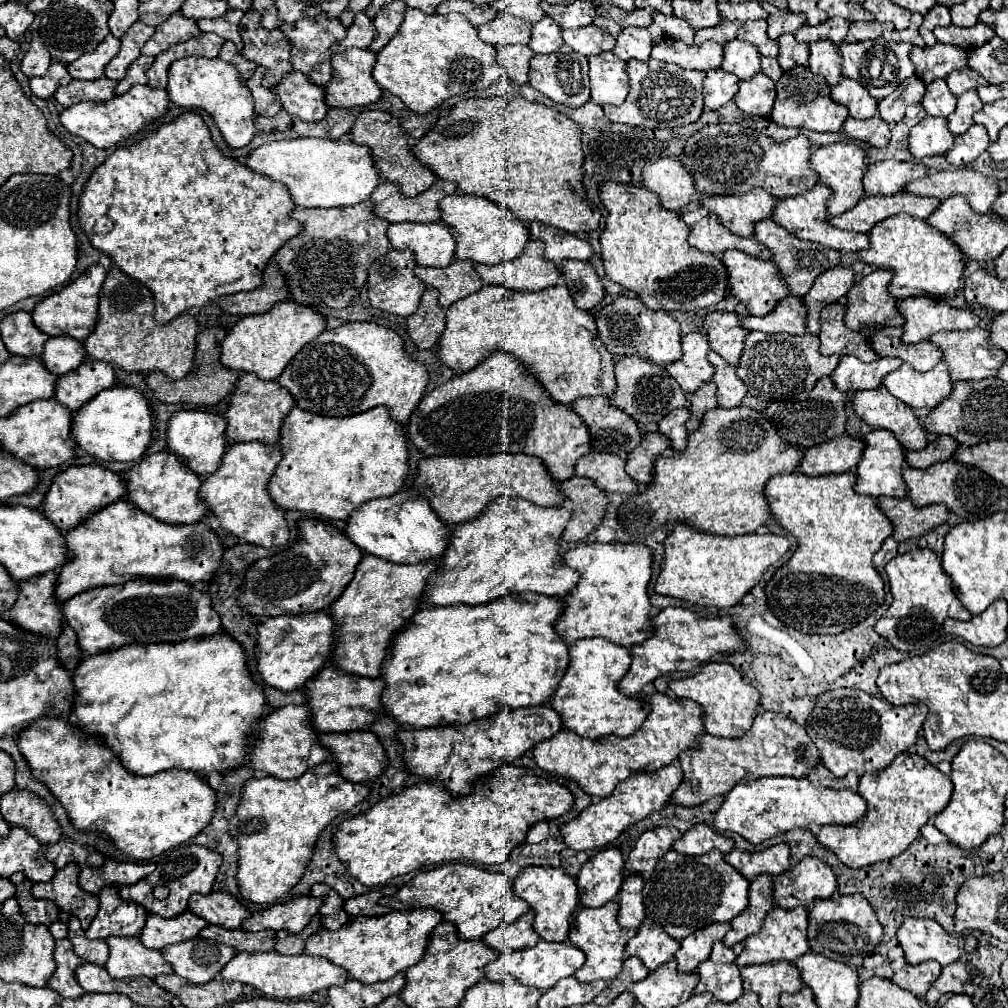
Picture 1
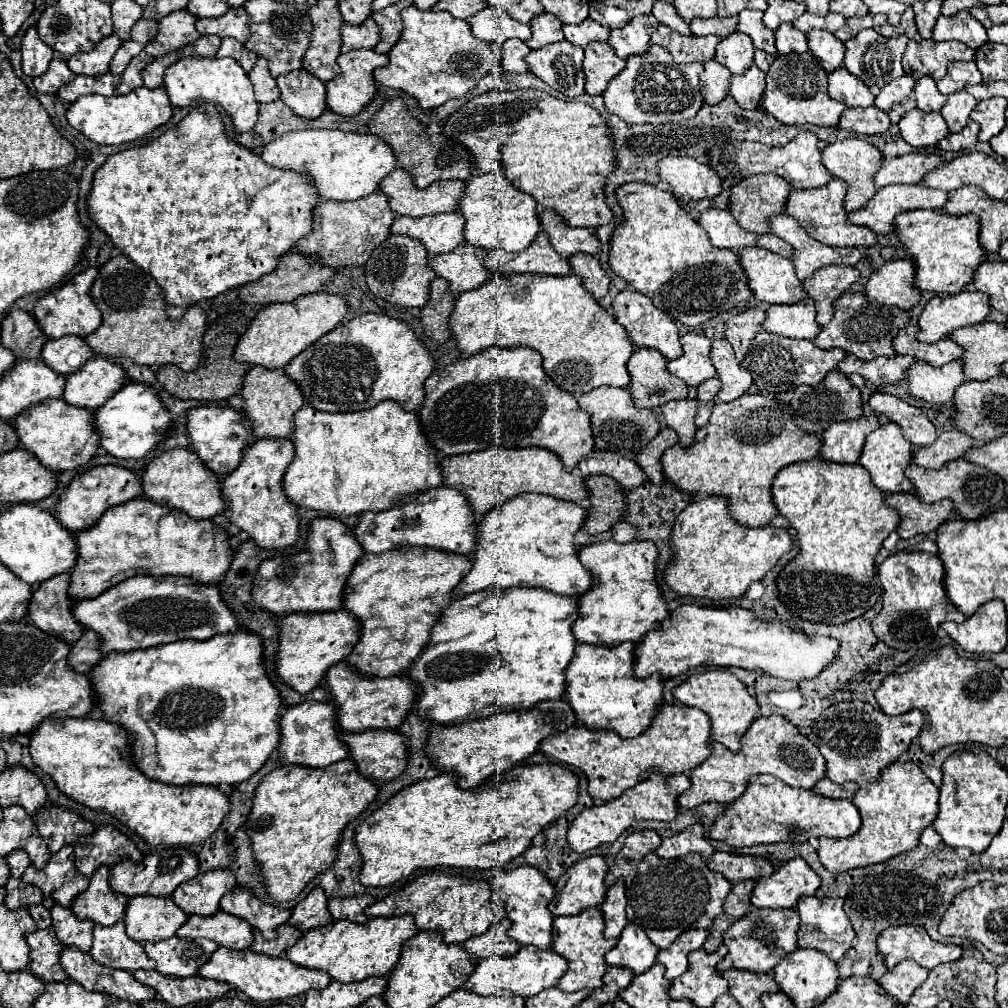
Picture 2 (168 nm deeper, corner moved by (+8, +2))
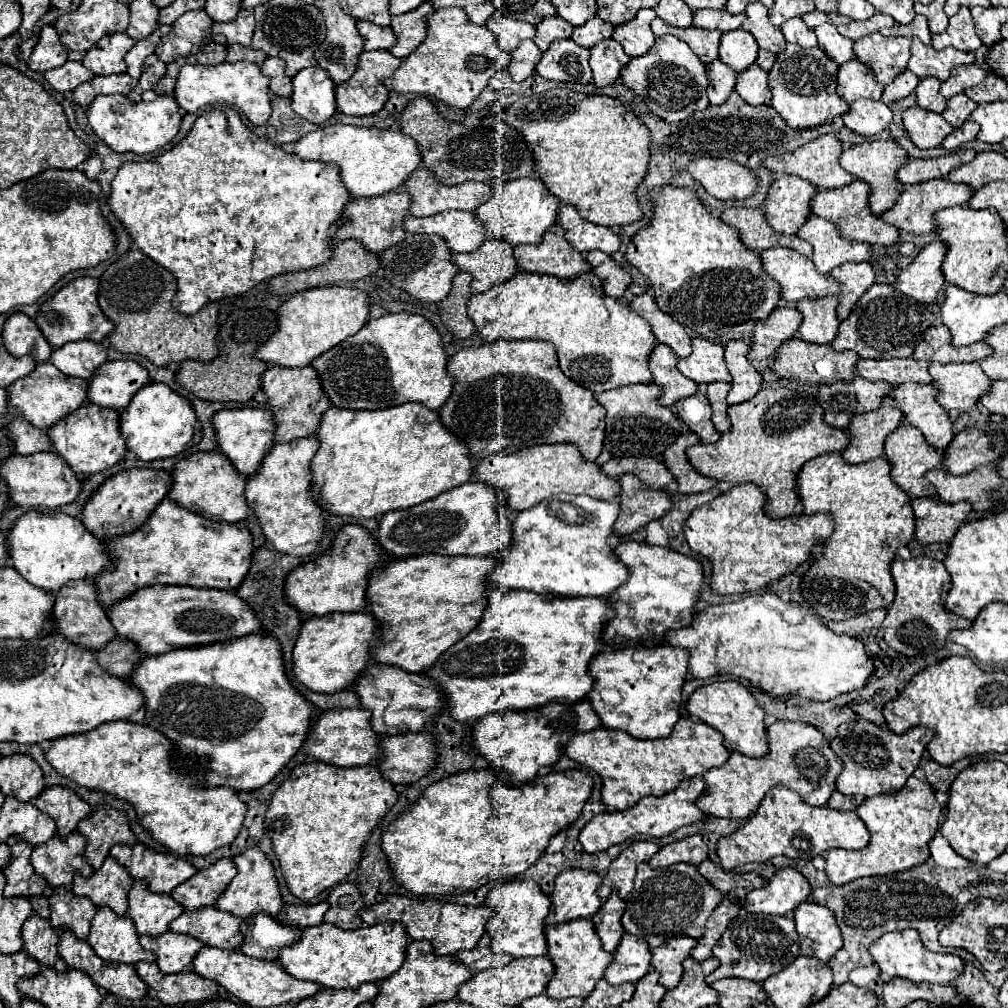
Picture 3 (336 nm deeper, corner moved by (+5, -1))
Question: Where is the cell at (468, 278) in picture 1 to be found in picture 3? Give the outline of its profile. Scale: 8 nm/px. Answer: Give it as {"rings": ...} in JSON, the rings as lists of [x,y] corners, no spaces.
{"rings":[[[487,237],[483,245],[471,253],[453,253],[451,261],[459,267],[459,271],[473,275],[473,293],[483,293],[493,285],[511,279],[517,271],[513,247],[509,243],[503,243],[503,239],[491,237]]]}

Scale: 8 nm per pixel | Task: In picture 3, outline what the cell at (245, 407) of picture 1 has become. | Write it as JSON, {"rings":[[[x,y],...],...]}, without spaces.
{"rings":[[[271,365],[261,377],[261,389],[267,395],[267,403],[273,411],[275,441],[277,443],[313,437],[317,427],[319,427],[323,411],[327,411],[331,407],[329,399],[321,391],[319,377],[317,377],[313,367],[285,369],[285,367],[279,367],[279,365]]]}

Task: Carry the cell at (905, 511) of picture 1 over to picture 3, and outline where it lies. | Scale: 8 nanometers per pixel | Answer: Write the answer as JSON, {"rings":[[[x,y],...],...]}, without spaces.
{"rings":[[[913,499],[915,539],[923,545],[949,543],[957,527],[967,519],[969,503],[943,503],[939,499]]]}

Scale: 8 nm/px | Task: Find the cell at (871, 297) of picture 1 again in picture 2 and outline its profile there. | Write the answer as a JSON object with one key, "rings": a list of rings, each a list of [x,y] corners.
{"rings":[[[890,260],[878,272],[870,276],[864,286],[868,298],[878,300],[882,304],[892,304],[901,310],[909,310],[916,306],[921,298],[917,288],[912,288],[912,260]]]}

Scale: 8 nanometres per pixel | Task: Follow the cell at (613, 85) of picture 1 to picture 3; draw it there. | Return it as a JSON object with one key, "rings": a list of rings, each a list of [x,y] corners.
{"rings":[[[603,39],[591,47],[589,65],[593,69],[593,81],[597,87],[613,85],[627,63],[629,57],[623,53],[623,47],[615,39]]]}

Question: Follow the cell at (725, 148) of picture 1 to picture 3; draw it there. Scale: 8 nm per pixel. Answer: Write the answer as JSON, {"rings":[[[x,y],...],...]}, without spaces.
{"rings":[[[821,135],[819,139],[805,143],[803,147],[795,149],[793,153],[773,155],[773,157],[763,159],[763,167],[767,167],[771,173],[777,173],[777,175],[783,175],[783,173],[799,175],[801,179],[807,179],[817,189],[837,189],[837,187],[849,185],[853,181],[853,175],[839,167],[839,155],[841,155],[839,139],[835,135]]]}

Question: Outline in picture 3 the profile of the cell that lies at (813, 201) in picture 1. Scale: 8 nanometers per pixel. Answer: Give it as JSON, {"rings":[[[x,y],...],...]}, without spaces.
{"rings":[[[855,179],[853,183],[839,187],[839,189],[825,189],[817,191],[811,197],[811,213],[817,217],[823,217],[837,225],[839,235],[843,235],[849,241],[861,241],[869,245],[893,245],[899,241],[899,231],[891,227],[889,223],[883,223],[877,215],[869,211],[869,187],[867,183]]]}

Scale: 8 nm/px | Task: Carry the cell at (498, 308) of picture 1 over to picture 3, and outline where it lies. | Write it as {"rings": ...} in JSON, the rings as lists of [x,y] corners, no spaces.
{"rings":[[[519,271],[509,281],[473,295],[467,303],[467,313],[485,343],[495,339],[541,339],[553,343],[561,371],[593,393],[653,381],[647,355],[655,345],[655,335],[649,323],[629,311],[627,305],[607,297],[599,277],[593,273],[563,281],[559,277]]]}

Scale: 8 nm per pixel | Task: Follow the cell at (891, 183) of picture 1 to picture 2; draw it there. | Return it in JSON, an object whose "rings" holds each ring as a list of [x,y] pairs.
{"rings":[[[904,154],[892,160],[886,160],[882,168],[876,174],[876,186],[888,186],[888,184],[918,184],[922,182],[924,174],[944,164],[944,158],[940,154]]]}

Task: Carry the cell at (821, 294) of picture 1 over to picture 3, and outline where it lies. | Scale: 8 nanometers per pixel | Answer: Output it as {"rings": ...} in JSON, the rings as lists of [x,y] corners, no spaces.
{"rings":[[[845,263],[835,267],[831,271],[831,277],[835,277],[841,285],[837,317],[843,321],[847,319],[851,307],[857,303],[863,291],[875,283],[875,275],[869,263]]]}

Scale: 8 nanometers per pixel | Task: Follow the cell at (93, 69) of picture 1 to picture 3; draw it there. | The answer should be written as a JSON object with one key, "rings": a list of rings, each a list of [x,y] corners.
{"rings":[[[115,33],[103,37],[91,51],[85,53],[83,65],[93,73],[93,75],[111,75],[111,73],[123,73],[125,71],[125,61],[123,57],[127,51],[135,45],[135,41],[125,35],[125,33]]]}

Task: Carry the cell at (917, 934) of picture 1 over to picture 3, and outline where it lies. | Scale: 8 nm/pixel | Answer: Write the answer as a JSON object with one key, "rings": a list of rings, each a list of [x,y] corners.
{"rings":[[[905,929],[905,931],[893,931],[887,935],[881,935],[871,947],[869,953],[873,955],[875,963],[881,967],[881,979],[889,981],[893,977],[905,977],[911,981],[929,981],[929,983],[939,983],[939,985],[951,985],[951,981],[963,971],[963,961],[959,955],[953,953],[933,953],[929,951],[919,933],[915,929]]]}

